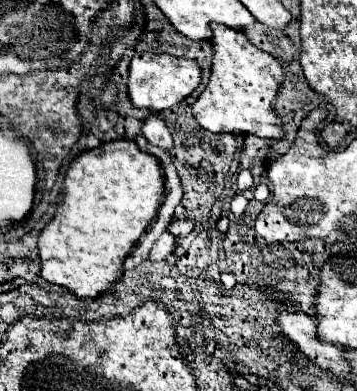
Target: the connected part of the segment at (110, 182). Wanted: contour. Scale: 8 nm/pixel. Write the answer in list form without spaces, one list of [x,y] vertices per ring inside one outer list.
[[[109,141],[99,149],[89,149],[81,153],[69,167],[65,177],[65,197],[57,209],[55,219],[41,231],[39,237],[39,257],[41,257],[41,277],[49,283],[67,287],[79,299],[95,299],[113,289],[113,285],[123,277],[123,261],[149,227],[159,211],[159,201],[163,197],[165,177],[161,163],[155,155],[141,151],[133,141]]]

